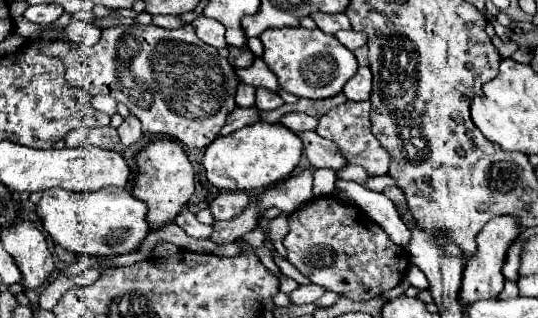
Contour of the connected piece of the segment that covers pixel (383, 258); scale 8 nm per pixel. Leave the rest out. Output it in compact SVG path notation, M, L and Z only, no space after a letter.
M335 197L313 199L289 215L289 233L283 241L289 263L311 283L353 301L369 301L393 289L409 267L409 255L363 211Z

